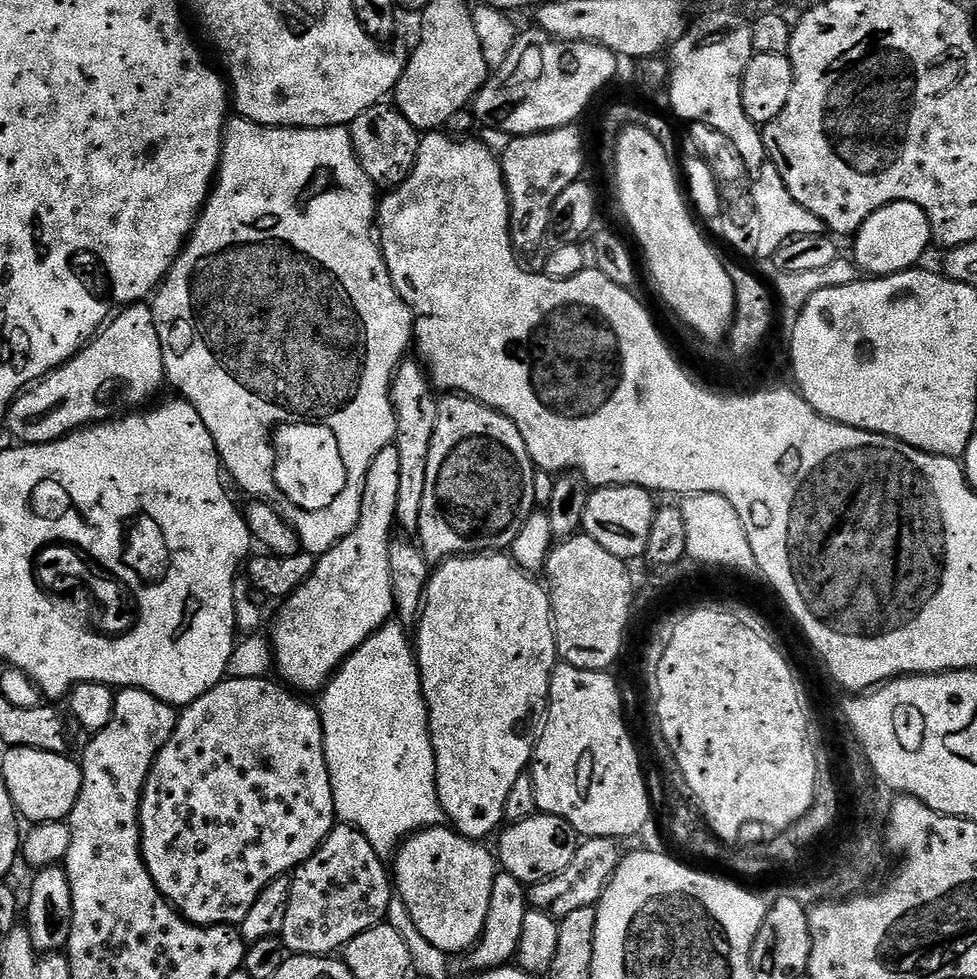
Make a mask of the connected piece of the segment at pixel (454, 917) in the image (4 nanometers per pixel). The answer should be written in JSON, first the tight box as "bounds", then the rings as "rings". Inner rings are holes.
{"bounds":[394,826,498,954],"rings":[[[437,826],[407,837],[394,853],[395,895],[410,910],[419,933],[447,954],[464,954],[475,948],[486,926],[498,860],[484,846],[451,827]]]}

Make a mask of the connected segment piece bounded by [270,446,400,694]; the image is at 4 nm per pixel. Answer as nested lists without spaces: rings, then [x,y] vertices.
[[[389,446],[383,448],[383,450],[376,455],[374,462],[370,462],[370,470],[366,474],[366,486],[362,490],[362,506],[360,507],[360,517],[356,523],[356,529],[346,538],[339,540],[329,552],[323,553],[323,555],[317,559],[316,568],[312,571],[310,578],[306,578],[306,582],[302,586],[298,586],[298,590],[281,603],[284,605],[280,608],[280,617],[277,618],[276,625],[272,628],[272,636],[270,635],[271,649],[274,653],[274,668],[276,672],[277,670],[280,671],[281,677],[279,676],[279,679],[291,685],[297,693],[319,693],[324,685],[332,679],[336,669],[348,659],[348,655],[358,646],[365,644],[382,625],[389,623],[389,621],[393,619],[394,594],[392,593],[392,583],[390,582],[390,546],[394,539],[392,528],[395,529],[397,527],[396,511],[398,510],[398,485],[400,485],[398,450],[395,446]]]

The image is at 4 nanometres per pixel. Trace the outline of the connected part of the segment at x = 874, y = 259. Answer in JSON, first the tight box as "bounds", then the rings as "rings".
{"bounds":[854,202,934,277],"rings":[[[894,202],[879,208],[856,233],[856,256],[854,263],[861,273],[869,277],[893,276],[905,272],[907,268],[915,268],[921,263],[924,251],[934,240],[932,223],[926,218],[922,206],[914,206],[914,202]]]}

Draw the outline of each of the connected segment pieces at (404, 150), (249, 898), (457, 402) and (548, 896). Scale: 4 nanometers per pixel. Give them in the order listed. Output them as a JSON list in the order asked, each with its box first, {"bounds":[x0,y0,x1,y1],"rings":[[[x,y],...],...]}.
[{"bounds":[350,102,422,190],"rings":[[[388,102],[375,104],[370,110],[358,114],[358,118],[350,125],[350,131],[354,154],[358,158],[362,170],[366,170],[366,178],[370,178],[370,182],[375,184],[377,189],[391,190],[406,183],[416,165],[422,136],[414,126],[410,126],[410,122],[406,122],[406,118],[395,106]]]},{"bounds":[140,678,337,926],"rings":[[[225,678],[218,686],[202,694],[202,698],[187,705],[177,715],[174,734],[170,734],[170,742],[162,746],[148,775],[148,781],[140,799],[140,853],[146,862],[146,870],[154,886],[158,886],[158,890],[169,904],[191,924],[239,926],[242,918],[246,918],[250,906],[258,902],[258,894],[262,894],[262,890],[266,890],[266,886],[277,880],[279,876],[288,876],[301,864],[307,862],[316,853],[320,843],[332,833],[333,828],[337,827],[334,794],[330,786],[330,774],[324,753],[324,731],[320,721],[320,709],[315,703],[307,704],[304,701],[307,699],[301,698],[283,683],[273,680],[272,678],[242,678],[241,680]]]},{"bounds":[418,394,537,562],"rings":[[[448,394],[438,403],[438,422],[434,430],[434,438],[430,442],[430,462],[426,462],[426,494],[422,494],[422,514],[418,529],[418,543],[424,551],[424,556],[430,562],[443,562],[452,559],[453,556],[465,554],[483,554],[486,552],[499,552],[511,549],[514,538],[518,538],[518,530],[526,523],[526,518],[537,507],[534,494],[534,474],[537,467],[533,464],[530,454],[526,450],[526,442],[522,442],[522,434],[518,434],[518,426],[510,418],[506,418],[500,412],[495,412],[490,406],[471,400],[469,396]]]},{"bounds":[527,837,622,921],"rings":[[[587,837],[577,847],[574,862],[570,862],[570,866],[566,866],[566,870],[562,870],[562,874],[554,874],[554,878],[546,878],[527,889],[529,905],[550,914],[559,921],[564,920],[566,914],[571,914],[574,910],[595,908],[600,903],[610,878],[620,865],[622,851],[620,852],[618,845],[616,840],[610,838]]]}]

